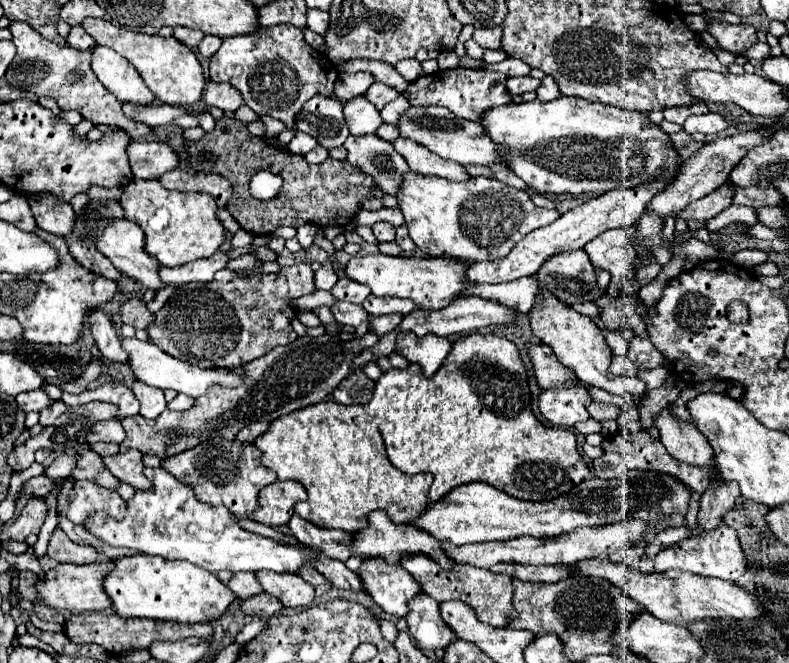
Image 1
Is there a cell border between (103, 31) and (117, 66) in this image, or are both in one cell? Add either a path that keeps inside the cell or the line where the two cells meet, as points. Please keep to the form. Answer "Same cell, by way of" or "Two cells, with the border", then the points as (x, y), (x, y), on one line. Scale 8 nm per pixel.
Two cells, with the border (97, 45), (112, 48), (112, 50), (124, 56), (138, 70), (142, 80), (156, 95), (156, 99)

